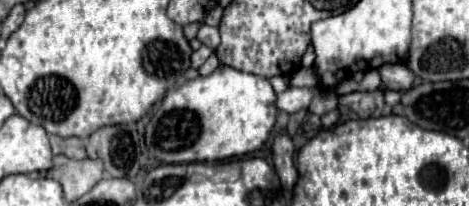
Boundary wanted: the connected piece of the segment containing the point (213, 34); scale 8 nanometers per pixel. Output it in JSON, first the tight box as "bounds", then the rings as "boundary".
{"bounds":[199,24,219,48],"boundary":[[[203,24],[201,26],[201,30],[199,30],[199,40],[203,42],[203,44],[207,44],[209,48],[217,48],[217,42],[219,42],[219,30],[215,28],[215,26],[209,26],[209,24]]]}

